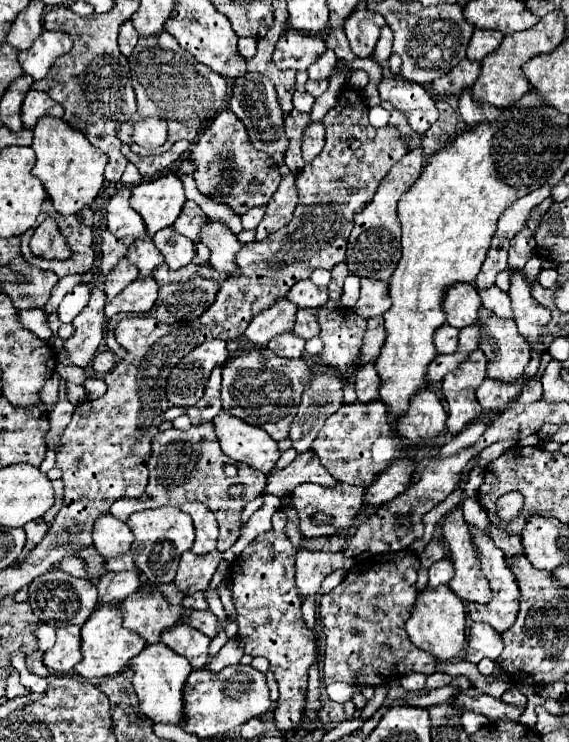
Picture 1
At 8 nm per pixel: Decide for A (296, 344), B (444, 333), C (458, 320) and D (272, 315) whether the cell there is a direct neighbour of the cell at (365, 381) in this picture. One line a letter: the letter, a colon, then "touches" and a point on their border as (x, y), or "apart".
A: apart
B: apart
C: apart
D: apart

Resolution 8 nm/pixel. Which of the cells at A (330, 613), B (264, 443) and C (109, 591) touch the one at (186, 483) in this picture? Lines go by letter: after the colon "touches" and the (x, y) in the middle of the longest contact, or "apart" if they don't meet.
A: apart
B: touches (229, 456)
C: apart

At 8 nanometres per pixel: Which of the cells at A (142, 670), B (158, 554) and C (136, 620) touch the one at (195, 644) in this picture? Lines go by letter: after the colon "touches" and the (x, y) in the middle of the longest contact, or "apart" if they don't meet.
A: touches (177, 653)
B: apart
C: touches (170, 627)

